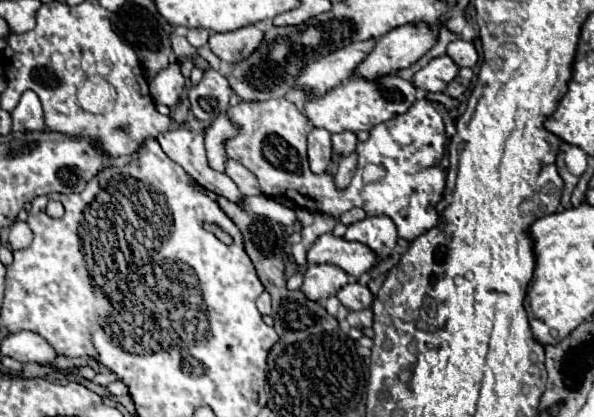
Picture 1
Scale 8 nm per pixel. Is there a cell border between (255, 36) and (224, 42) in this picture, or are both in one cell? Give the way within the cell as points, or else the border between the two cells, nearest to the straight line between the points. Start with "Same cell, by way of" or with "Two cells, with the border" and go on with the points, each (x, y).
Same cell, by way of (240, 35)

